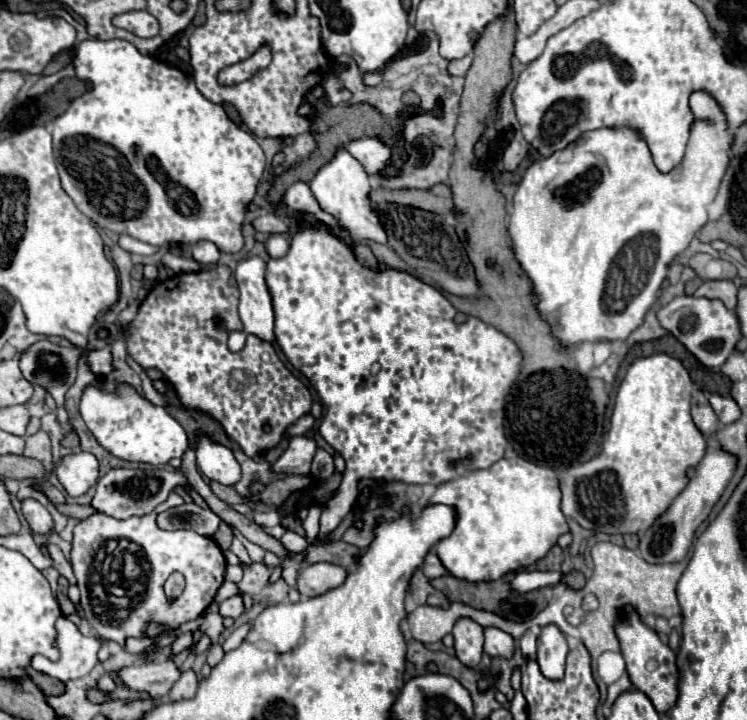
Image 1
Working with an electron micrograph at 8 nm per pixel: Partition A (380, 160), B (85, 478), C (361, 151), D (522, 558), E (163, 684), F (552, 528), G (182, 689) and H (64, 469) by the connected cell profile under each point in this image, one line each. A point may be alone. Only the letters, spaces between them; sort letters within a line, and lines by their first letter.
A C
B H
D F
E
G

